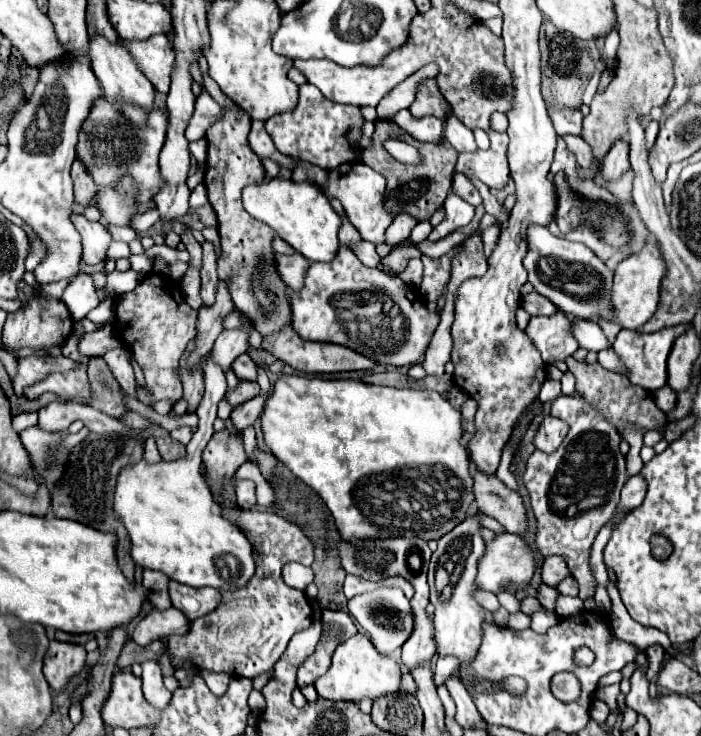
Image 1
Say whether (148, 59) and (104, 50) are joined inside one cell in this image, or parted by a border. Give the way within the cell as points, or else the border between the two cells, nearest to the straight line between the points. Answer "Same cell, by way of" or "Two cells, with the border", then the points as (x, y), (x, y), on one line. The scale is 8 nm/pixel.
Two cells, with the border (124, 41), (127, 50), (137, 59), (141, 71), (151, 81), (156, 91)

